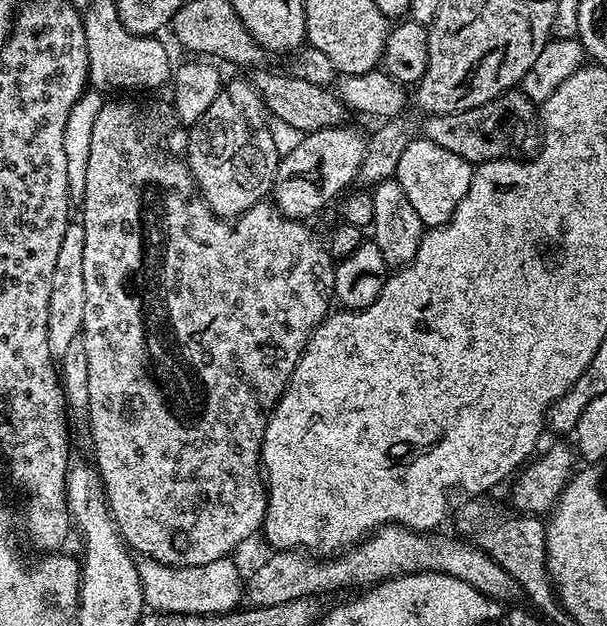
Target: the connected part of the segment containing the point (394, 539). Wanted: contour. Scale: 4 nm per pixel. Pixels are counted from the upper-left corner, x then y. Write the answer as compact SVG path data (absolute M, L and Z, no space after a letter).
M381 526L371 533L367 538L360 541L359 544L339 553L333 555L331 558L316 559L311 555L305 554L300 550L276 550L271 553L272 557L269 560L264 560L256 569L252 572L252 577L247 577L246 580L246 604L249 608L265 608L266 606L282 606L282 602L290 602L291 600L297 600L303 596L310 596L313 598L319 597L319 592L334 592L338 588L354 588L358 584L364 584L363 586L375 586L381 584L383 580L392 580L395 576L409 576L415 572L445 572L450 574L450 578L460 578L462 582L468 582L470 586L474 586L474 590L478 590L482 594L486 594L490 598L499 600L501 605L512 606L517 603L516 599L521 599L522 593L518 582L514 582L514 578L510 578L510 574L506 574L506 570L502 570L502 566L498 566L498 562L494 562L487 554L481 552L480 549L475 548L474 545L465 542L463 539L452 536L436 536L440 534L433 534L432 532L411 532L408 528L402 528L399 526Z

